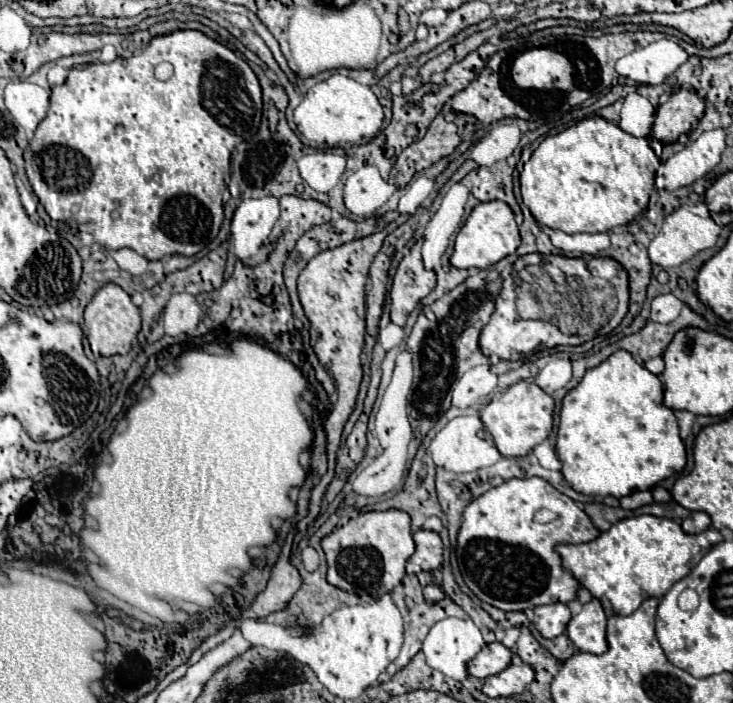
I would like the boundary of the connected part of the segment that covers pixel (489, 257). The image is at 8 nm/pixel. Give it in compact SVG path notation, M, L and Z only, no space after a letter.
M502 201L478 203L456 235L454 253L450 257L450 263L458 269L472 269L472 267L488 269L496 265L502 257L512 255L518 249L518 245L520 245L520 235L518 235L518 225L514 221L512 209Z

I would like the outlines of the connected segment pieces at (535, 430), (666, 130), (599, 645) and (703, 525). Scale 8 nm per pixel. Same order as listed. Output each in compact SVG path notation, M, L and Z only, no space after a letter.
M518 381L498 397L494 397L486 407L480 409L480 419L494 439L496 449L504 457L528 455L538 443L542 443L552 431L552 411L554 399L544 393L534 381Z
M676 89L670 99L658 107L652 125L652 137L662 143L674 143L682 133L698 125L704 115L704 99L694 91Z
M598 599L588 601L582 605L580 613L574 615L566 629L570 641L576 645L578 651L586 653L604 653L606 647L606 615Z
M702 511L690 513L690 515L682 521L682 529L684 529L686 533L702 533L702 531L710 529L710 525L712 525L710 517L708 517L706 513L702 513Z

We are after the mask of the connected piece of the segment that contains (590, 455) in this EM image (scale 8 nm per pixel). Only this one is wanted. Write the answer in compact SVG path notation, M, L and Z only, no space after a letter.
M624 349L614 351L606 361L602 361L600 365L588 369L586 375L582 377L582 381L572 391L566 393L566 397L562 401L562 409L560 409L560 425L558 425L558 437L556 437L556 453L558 453L558 459L562 461L562 475L574 487L574 491L580 491L584 495L594 495L594 497L614 495L614 497L620 499L624 495L630 495L636 489L652 489L658 481L662 481L662 479L666 479L670 475L676 475L680 471L684 471L684 467L686 467L686 449L684 449L684 443L682 443L680 433L678 433L678 423L676 423L674 411L662 403L662 381L660 381L660 377L654 375L654 373L650 373L644 365L640 365Z

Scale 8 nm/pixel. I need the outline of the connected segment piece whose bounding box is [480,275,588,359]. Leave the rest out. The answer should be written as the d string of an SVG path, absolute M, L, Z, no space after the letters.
M508 275L502 283L502 291L496 299L496 311L490 317L490 323L482 329L480 347L484 355L498 355L500 359L524 359L532 355L538 347L556 347L556 345L580 345L588 337L582 335L564 335L558 325L540 321L540 319L520 319L516 311L516 289L514 275Z

